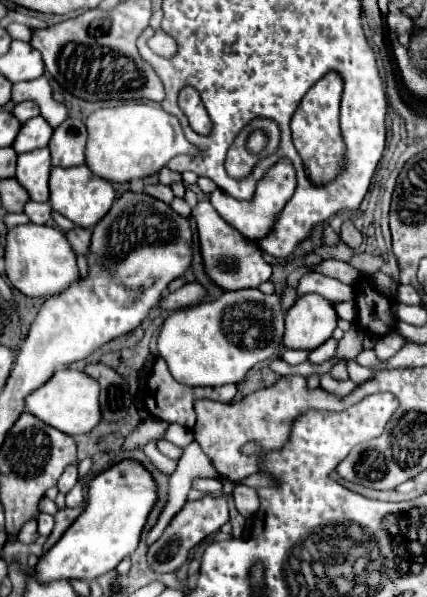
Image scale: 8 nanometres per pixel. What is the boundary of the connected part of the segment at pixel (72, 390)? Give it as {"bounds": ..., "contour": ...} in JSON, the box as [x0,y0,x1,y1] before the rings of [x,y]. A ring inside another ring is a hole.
{"bounds":[26,368,100,436],"contour":[[[60,368],[54,376],[26,396],[26,412],[38,416],[42,422],[58,428],[70,436],[86,434],[100,422],[100,404],[98,404],[98,382],[78,370]]]}

